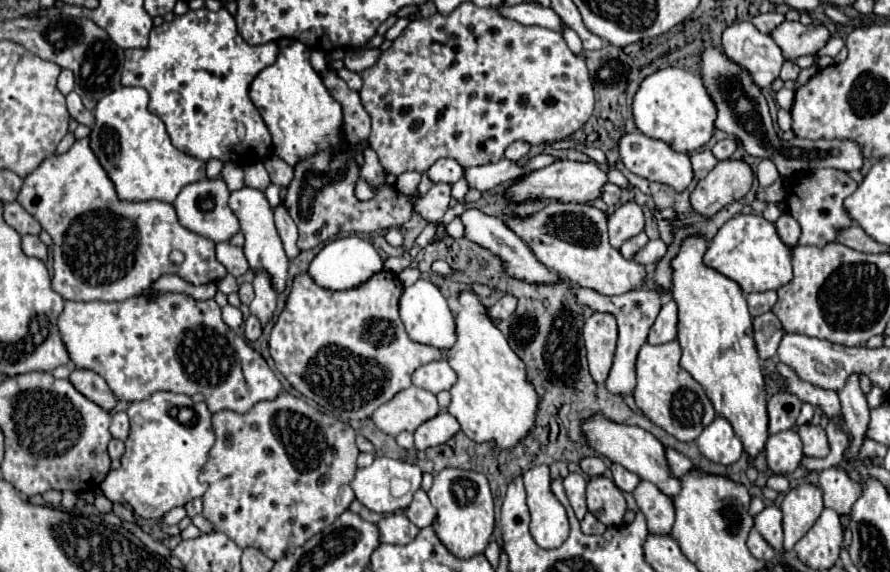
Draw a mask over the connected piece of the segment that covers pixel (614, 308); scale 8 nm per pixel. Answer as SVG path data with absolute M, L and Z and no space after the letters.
M574 288L574 292L576 292L578 300L582 300L582 304L594 308L596 312L608 312L616 318L616 322L618 322L618 346L616 346L614 366L612 366L610 376L606 380L606 388L608 388L608 392L612 392L616 396L632 396L634 386L636 386L636 374L634 374L636 354L642 348L642 344L646 342L648 330L660 312L660 294L656 290L644 290L644 288L634 290L634 292L626 292L622 296L602 296L602 294L588 290L588 288Z

